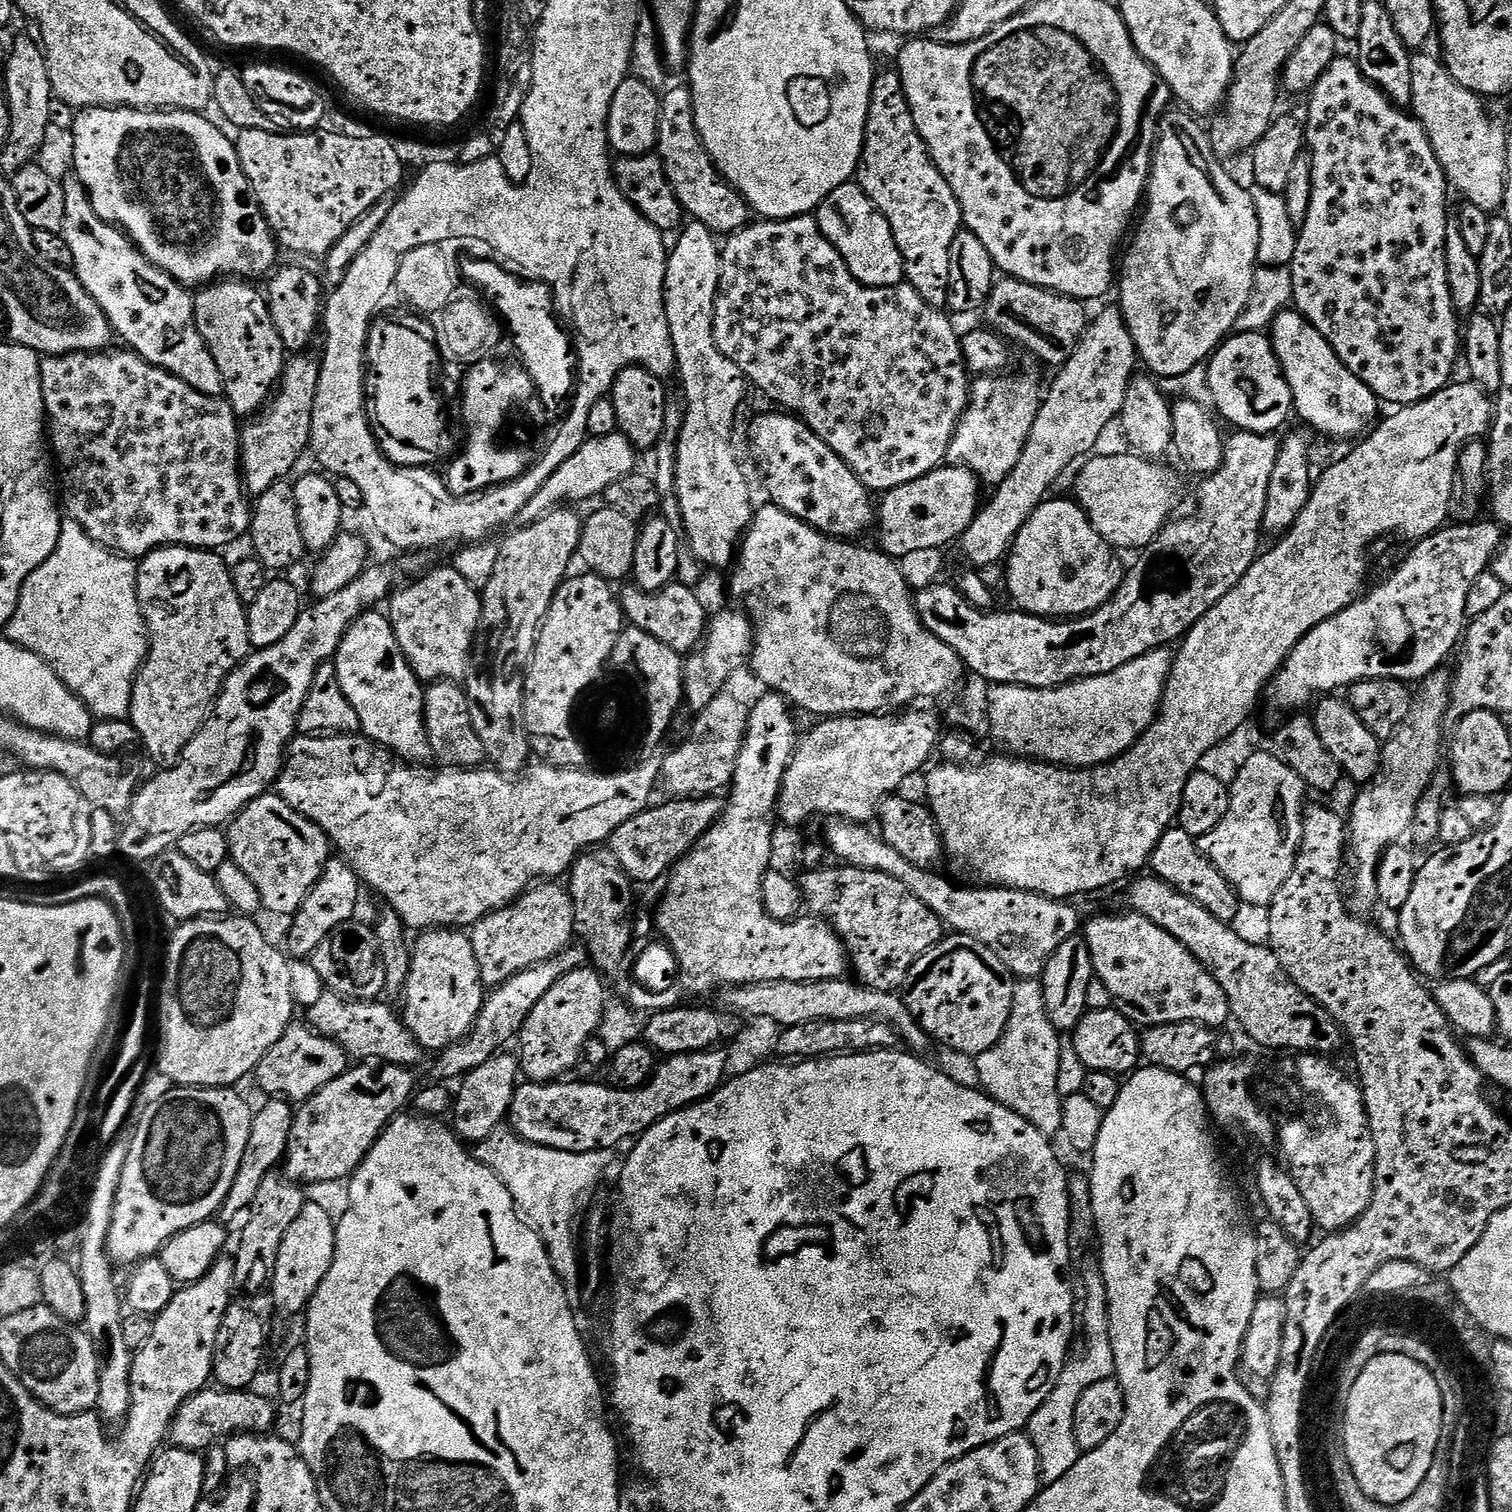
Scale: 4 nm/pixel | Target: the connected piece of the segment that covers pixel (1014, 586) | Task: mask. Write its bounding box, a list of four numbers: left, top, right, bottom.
[1006,498,1122,616]

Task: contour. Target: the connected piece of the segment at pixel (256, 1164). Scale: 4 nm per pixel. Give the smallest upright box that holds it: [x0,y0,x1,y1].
[218,1098,294,1222]

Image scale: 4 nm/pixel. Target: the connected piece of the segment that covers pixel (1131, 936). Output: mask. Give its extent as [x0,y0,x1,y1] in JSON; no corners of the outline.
[1082,915,1229,1030]

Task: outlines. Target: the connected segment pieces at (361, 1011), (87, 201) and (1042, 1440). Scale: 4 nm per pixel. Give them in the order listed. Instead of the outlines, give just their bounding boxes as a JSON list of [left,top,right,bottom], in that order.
[[306,991,426,1069],[62,174,223,397],[1026,1280,1116,1485]]

